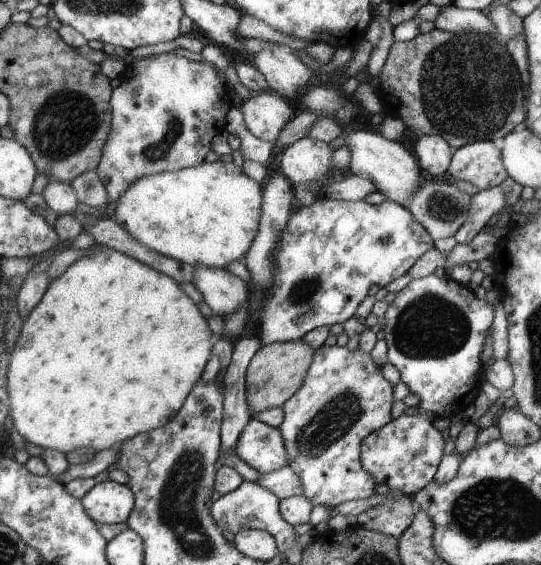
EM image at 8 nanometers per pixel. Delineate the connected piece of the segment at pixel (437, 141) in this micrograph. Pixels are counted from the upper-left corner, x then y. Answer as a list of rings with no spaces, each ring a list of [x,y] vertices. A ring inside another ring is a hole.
[[[423,135],[423,137],[413,138],[410,148],[417,157],[419,164],[431,175],[443,175],[449,170],[451,161],[451,149],[443,136]]]

